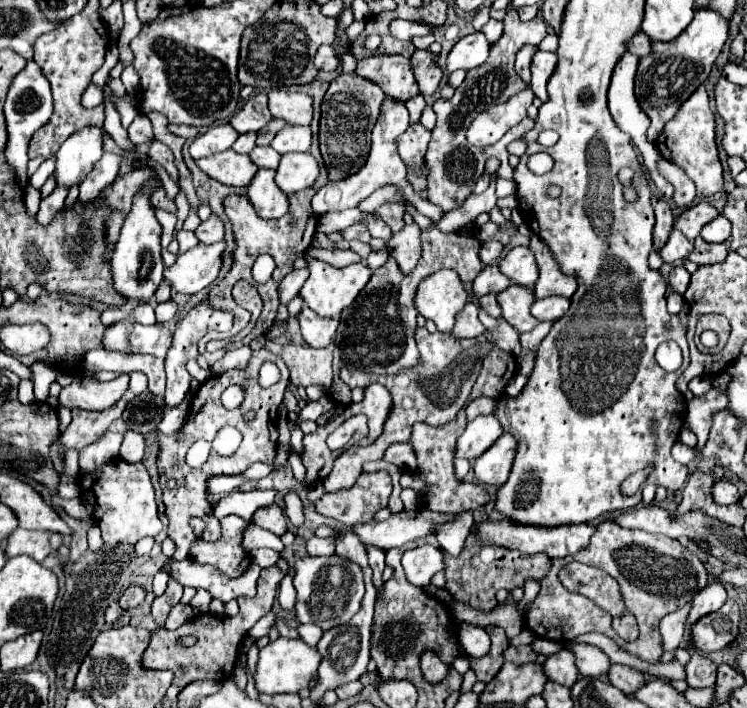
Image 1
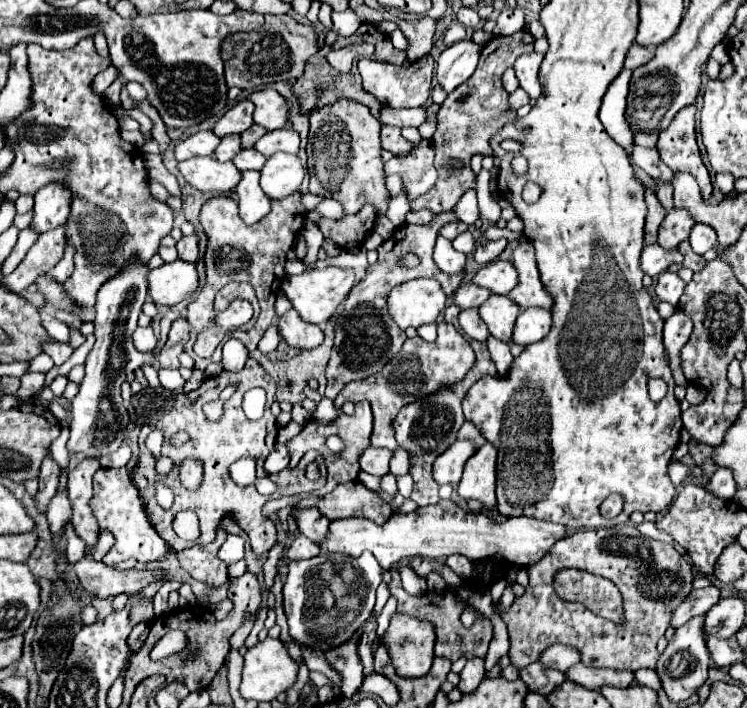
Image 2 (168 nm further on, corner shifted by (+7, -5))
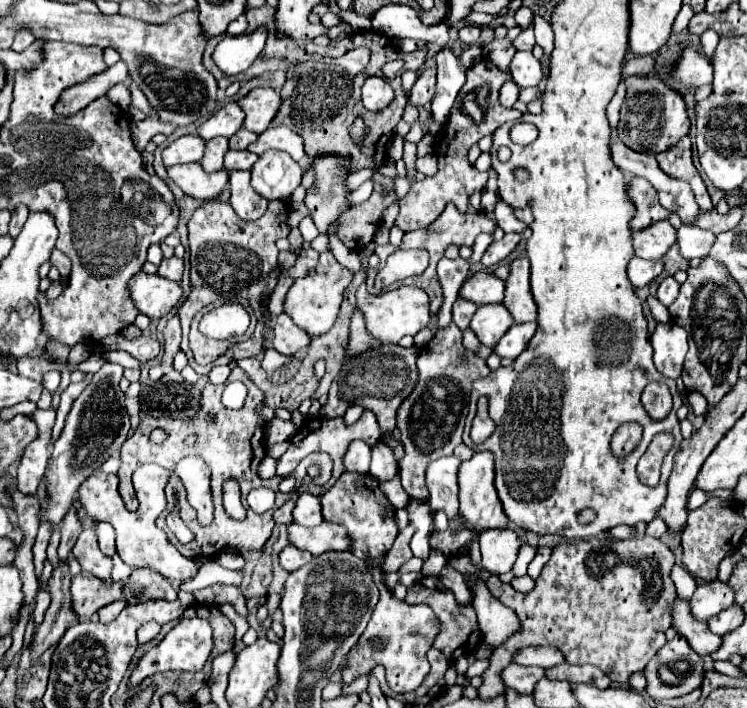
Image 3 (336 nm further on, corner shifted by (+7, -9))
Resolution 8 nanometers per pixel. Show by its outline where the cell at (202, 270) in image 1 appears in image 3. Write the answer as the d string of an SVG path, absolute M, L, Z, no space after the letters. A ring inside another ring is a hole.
M141 272L131 278L129 286L137 310L155 320L169 314L183 300L181 284L161 278L159 274Z

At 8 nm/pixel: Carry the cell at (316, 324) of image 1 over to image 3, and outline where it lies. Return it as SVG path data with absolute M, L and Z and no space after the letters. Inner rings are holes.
M283 312L273 318L273 348L285 356L297 354L299 350L307 348L311 342L309 334L303 334L295 322Z

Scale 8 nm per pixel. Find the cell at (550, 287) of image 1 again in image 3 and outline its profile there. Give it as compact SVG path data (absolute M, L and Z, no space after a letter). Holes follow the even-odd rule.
M517 258L511 264L511 274L505 280L505 308L511 312L515 322L531 322L537 320L537 306L531 294L529 282L529 260Z

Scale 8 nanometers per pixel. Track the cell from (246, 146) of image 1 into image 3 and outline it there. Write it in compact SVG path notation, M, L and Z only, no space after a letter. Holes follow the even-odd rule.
M213 138L213 140L207 140L207 150L205 150L205 156L201 160L201 166L207 170L207 172L217 172L217 170L223 170L223 158L229 150L229 140L227 138Z

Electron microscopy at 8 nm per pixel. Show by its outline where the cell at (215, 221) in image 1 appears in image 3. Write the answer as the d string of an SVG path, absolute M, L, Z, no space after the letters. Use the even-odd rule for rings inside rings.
M173 256L173 258L167 258L167 260L161 262L161 266L159 266L159 274L165 276L165 278L169 278L169 280L181 280L181 276L183 276L183 268L185 268L183 258Z

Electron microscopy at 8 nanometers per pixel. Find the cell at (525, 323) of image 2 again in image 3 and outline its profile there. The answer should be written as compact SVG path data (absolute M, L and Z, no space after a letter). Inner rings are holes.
M525 322L525 324L513 324L511 330L499 340L499 344L493 348L493 352L501 358L511 358L515 360L525 348L527 342L535 336L537 322Z

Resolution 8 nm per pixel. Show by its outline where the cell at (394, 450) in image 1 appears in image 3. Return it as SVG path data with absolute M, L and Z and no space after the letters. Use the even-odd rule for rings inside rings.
M351 442L347 454L345 454L345 468L347 472L359 472L367 474L371 462L371 446L365 442Z

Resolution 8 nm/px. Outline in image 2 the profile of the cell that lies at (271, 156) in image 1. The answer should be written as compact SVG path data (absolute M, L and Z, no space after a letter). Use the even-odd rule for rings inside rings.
M249 148L249 150L241 150L231 162L235 164L235 168L237 166L251 166L251 168L237 168L237 170L261 170L261 166L263 166L263 162L265 162L267 158L263 156L263 154L259 154L255 148Z

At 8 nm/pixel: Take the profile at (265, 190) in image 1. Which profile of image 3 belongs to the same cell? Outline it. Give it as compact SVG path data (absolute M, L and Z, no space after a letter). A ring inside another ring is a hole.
M229 172L231 206L243 220L257 220L267 210L267 200L251 188L251 172Z

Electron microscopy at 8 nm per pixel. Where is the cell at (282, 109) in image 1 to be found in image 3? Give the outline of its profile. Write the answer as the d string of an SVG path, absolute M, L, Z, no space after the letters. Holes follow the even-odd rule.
M255 88L247 96L243 96L237 104L247 114L243 126L255 134L263 134L279 112L281 96L277 90L271 88Z

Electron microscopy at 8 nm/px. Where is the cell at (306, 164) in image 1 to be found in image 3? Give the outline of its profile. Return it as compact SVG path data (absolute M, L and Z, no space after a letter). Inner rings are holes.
M269 150L259 156L251 170L251 186L267 200L289 198L301 184L301 178L301 166L287 152L279 150Z

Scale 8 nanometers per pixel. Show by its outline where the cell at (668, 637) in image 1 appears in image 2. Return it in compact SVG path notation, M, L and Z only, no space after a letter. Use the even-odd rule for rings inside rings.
M707 586L701 590L691 590L689 596L679 604L671 618L671 626L679 628L683 626L689 618L705 614L713 604L717 604L721 598L721 590L717 586Z

